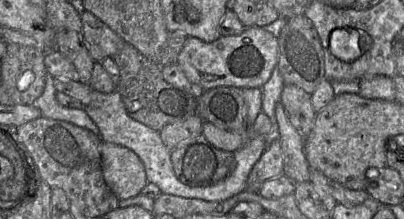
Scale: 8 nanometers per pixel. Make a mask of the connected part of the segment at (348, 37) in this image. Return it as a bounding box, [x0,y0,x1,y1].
[329,28,367,62]

